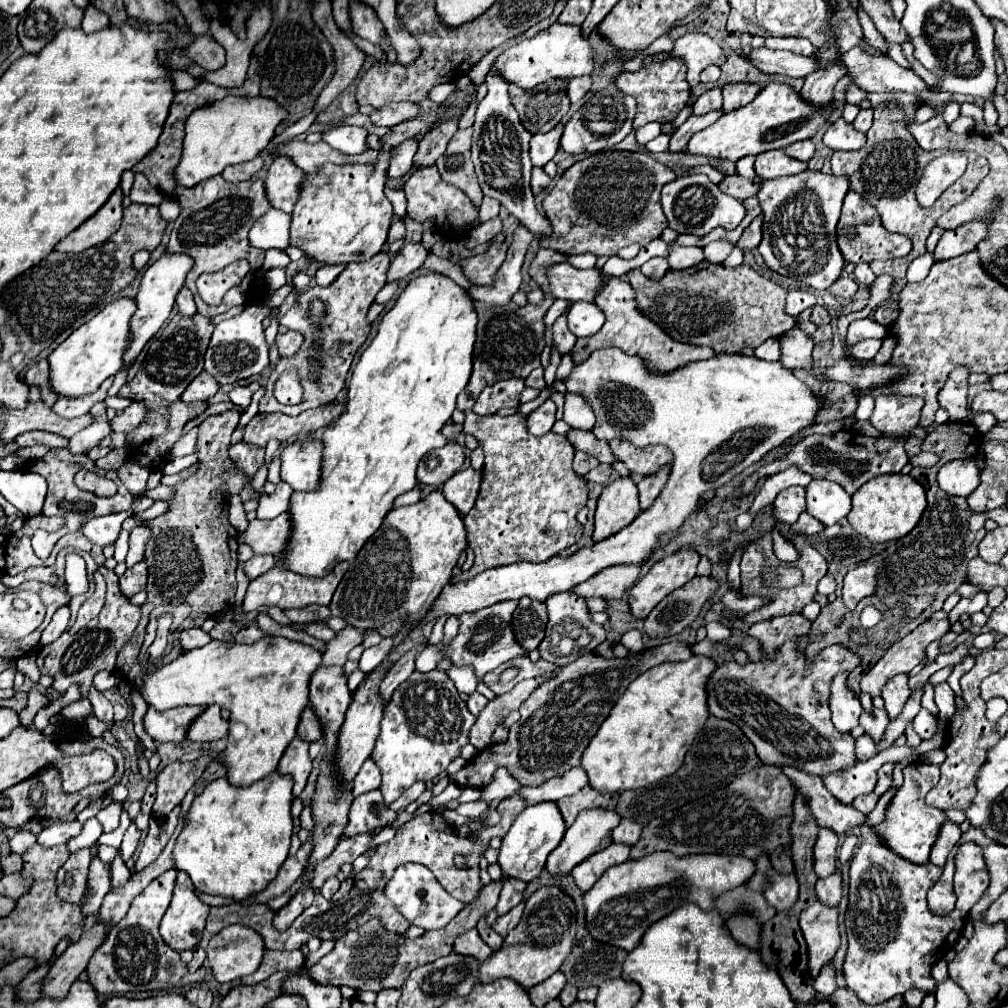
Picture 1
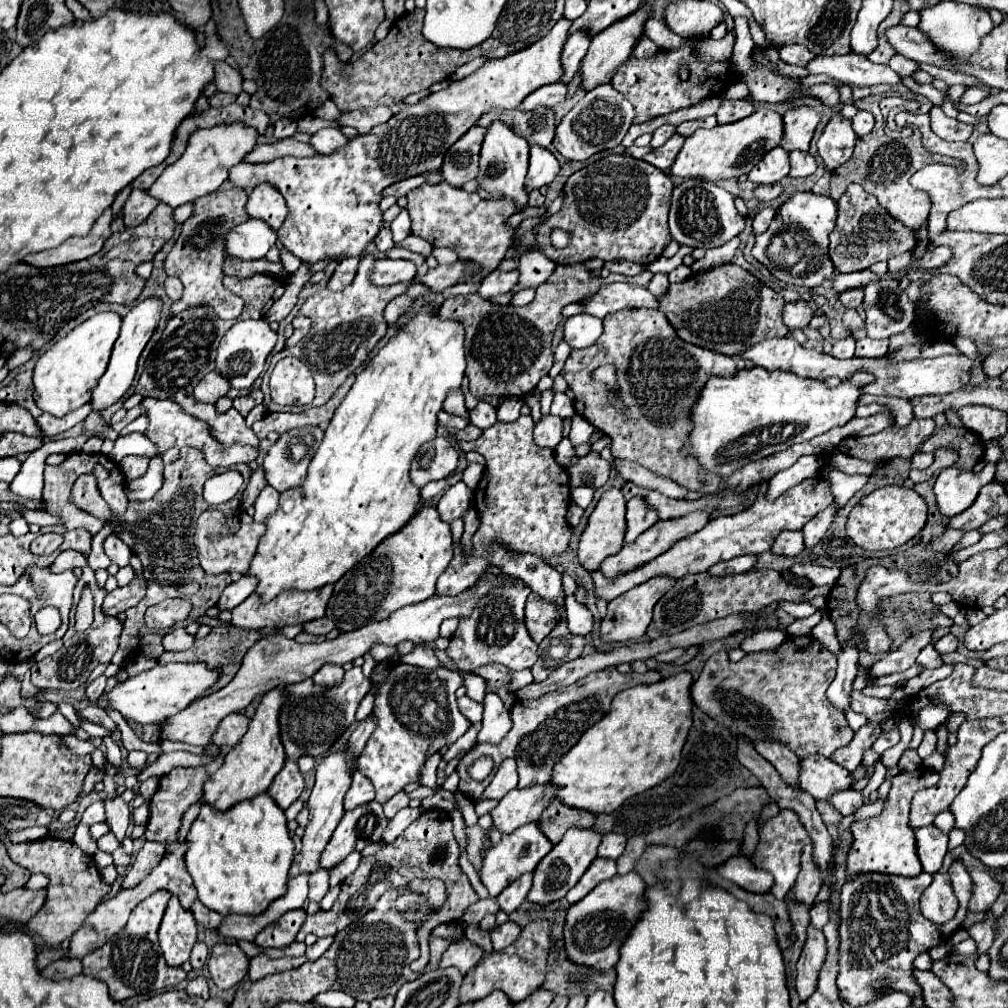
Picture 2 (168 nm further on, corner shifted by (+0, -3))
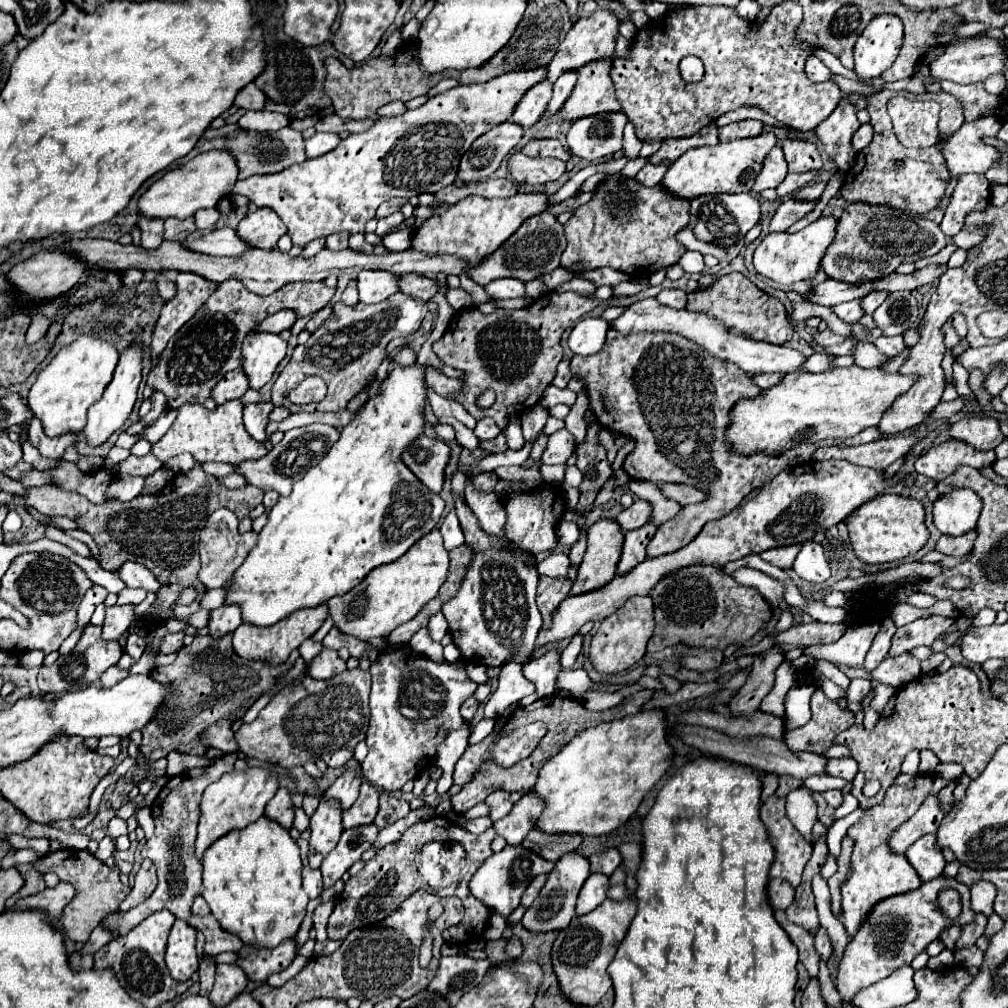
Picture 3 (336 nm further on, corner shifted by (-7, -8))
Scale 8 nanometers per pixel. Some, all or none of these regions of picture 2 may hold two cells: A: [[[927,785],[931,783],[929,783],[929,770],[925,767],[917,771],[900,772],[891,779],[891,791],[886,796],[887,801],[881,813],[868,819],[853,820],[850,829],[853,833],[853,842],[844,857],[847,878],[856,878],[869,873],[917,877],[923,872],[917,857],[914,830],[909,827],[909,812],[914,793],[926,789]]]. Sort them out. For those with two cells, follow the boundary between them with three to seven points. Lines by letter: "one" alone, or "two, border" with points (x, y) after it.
A: one

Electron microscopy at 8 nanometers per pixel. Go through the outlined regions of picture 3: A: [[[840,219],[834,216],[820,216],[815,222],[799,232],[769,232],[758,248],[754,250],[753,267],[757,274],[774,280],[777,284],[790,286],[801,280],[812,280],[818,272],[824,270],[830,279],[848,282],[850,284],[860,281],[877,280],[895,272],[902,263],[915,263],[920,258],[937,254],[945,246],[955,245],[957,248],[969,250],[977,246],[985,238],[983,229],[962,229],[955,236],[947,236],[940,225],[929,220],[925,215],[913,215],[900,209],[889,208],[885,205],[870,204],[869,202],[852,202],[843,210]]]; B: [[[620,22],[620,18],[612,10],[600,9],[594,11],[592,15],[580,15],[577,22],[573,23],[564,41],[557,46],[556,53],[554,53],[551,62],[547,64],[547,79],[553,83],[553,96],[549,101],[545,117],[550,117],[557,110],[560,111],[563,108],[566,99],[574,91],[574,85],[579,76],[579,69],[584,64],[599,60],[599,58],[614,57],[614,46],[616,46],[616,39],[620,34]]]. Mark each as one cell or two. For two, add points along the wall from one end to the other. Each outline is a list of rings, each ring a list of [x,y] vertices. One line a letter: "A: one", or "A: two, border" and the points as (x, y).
A: two, border (838, 220), (835, 235), (820, 262), (821, 268)
B: two, border (578, 70), (566, 69), (552, 82)

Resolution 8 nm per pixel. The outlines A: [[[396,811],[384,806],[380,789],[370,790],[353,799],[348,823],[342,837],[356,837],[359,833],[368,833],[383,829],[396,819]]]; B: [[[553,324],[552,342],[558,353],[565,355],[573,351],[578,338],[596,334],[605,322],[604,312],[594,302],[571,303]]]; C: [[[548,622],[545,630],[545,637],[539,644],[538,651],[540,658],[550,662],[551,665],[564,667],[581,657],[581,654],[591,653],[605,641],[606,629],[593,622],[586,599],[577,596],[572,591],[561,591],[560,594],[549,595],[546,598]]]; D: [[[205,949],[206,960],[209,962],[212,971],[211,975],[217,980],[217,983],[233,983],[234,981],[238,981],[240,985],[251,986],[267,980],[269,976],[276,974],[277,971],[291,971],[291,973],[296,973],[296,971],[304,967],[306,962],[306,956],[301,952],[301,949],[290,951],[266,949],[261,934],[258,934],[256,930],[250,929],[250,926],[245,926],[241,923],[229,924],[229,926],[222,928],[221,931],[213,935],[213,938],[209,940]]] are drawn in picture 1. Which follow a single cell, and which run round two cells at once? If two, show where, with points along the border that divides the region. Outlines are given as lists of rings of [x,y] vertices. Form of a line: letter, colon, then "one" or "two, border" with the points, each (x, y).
A: one
B: two, border (572, 303), (566, 314), (567, 327), (577, 338)
C: one
D: two, border (266, 949), (258, 967), (239, 981)

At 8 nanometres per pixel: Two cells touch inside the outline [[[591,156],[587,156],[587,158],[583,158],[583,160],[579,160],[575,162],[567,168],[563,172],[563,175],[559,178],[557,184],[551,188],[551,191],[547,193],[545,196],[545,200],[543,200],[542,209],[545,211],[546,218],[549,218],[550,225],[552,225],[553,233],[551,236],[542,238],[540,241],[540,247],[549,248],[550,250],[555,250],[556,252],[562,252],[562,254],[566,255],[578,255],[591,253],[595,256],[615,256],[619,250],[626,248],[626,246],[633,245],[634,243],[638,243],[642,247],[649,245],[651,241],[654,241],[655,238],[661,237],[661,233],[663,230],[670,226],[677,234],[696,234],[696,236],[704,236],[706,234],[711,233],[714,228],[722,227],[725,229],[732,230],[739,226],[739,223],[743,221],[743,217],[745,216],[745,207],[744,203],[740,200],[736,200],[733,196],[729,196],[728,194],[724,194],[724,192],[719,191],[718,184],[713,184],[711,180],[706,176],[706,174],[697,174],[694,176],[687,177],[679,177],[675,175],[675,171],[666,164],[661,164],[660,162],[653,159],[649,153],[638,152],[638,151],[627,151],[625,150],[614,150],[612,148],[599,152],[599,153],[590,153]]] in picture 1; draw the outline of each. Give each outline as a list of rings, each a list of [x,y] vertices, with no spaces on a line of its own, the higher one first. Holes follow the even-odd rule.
[[[612,148],[590,153],[591,156],[575,162],[563,172],[557,184],[543,200],[542,209],[549,218],[553,233],[542,238],[540,247],[549,248],[566,255],[591,253],[595,256],[615,256],[626,246],[638,243],[642,247],[649,245],[668,226],[663,213],[660,192],[665,184],[675,180],[675,171],[666,164],[653,159],[649,153],[638,151],[614,150]]]
[[[706,174],[675,178],[663,186],[660,200],[668,226],[679,235],[696,234],[703,237],[719,226],[730,231],[739,226],[746,213],[742,201],[720,192],[718,184],[713,184]]]

